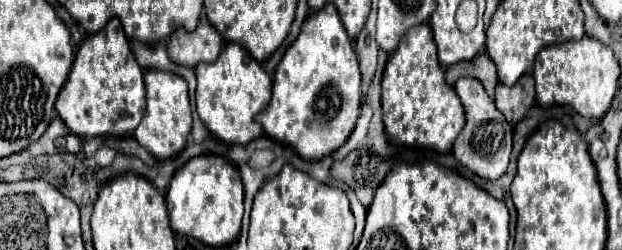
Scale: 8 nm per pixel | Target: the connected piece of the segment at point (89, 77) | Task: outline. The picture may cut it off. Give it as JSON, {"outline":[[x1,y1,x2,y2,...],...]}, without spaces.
{"outline":[[110,20,78,48,70,76,58,94,56,110,76,136,126,136,132,134,142,120,144,96,142,68,136,64,128,38,120,28,120,20]]}

